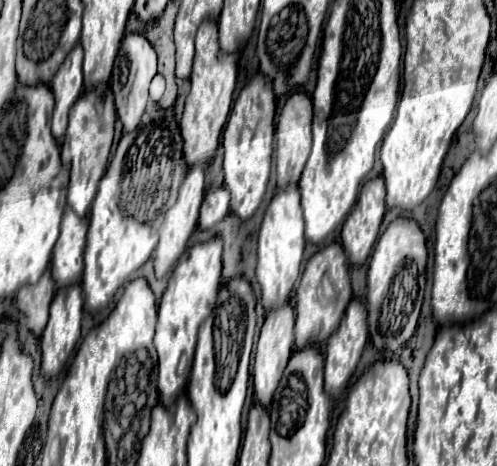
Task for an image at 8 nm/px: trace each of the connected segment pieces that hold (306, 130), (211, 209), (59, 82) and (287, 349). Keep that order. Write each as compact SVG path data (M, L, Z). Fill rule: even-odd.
M294 93L282 107L278 127L276 127L276 167L278 167L278 187L284 189L290 183L298 185L302 169L310 155L312 145L312 101L304 93Z
M214 187L206 193L202 209L200 209L200 221L198 227L202 231L212 229L216 223L220 223L228 213L228 201L230 201L230 193L226 191L226 187Z
M76 45L74 51L66 57L60 71L52 79L50 89L56 97L56 109L54 109L54 115L52 115L52 133L54 133L56 141L62 143L64 135L66 135L70 107L74 105L74 101L84 91L84 83L82 83L82 47L80 45Z
M284 305L280 309L268 311L256 345L256 359L254 359L254 395L262 407L270 407L272 403L274 389L278 387L282 373L286 369L286 361L290 359L290 353L294 353L292 345L294 345L294 309L290 305Z

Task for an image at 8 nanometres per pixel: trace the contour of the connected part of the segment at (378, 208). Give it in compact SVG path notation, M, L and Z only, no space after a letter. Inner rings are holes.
M376 177L364 183L358 203L346 217L342 227L342 243L350 265L362 265L380 233L380 223L386 213L384 179Z

